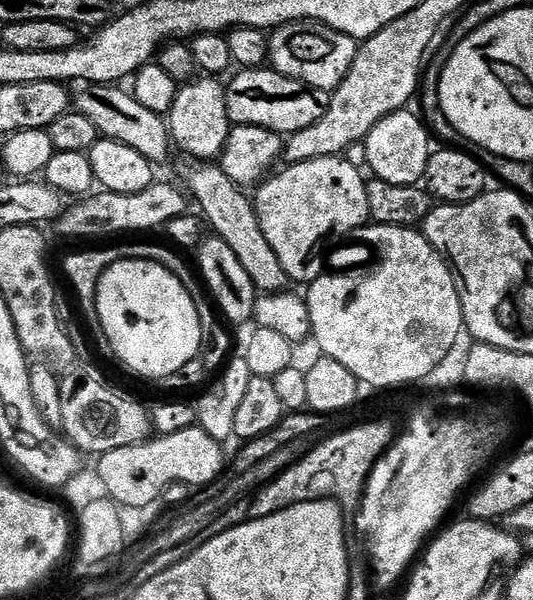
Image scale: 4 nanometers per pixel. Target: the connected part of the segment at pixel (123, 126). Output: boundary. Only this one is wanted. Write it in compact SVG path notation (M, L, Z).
M87 86L83 92L74 93L73 108L74 111L80 112L85 118L89 118L89 122L93 124L99 131L100 137L108 140L120 140L125 142L125 146L133 146L133 150L137 150L137 154L145 154L145 158L149 158L153 162L160 162L167 156L167 151L172 151L173 141L168 133L164 117L160 113L153 110L145 110L145 106L141 106L141 102L137 102L137 98L132 96L130 91L124 90L119 86Z

